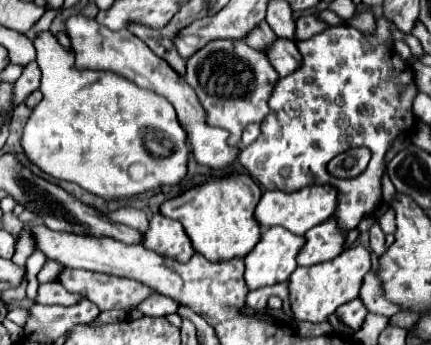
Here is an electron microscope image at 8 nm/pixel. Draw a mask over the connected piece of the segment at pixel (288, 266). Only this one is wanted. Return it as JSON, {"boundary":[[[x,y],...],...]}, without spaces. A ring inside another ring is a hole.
{"boundary":[[[284,227],[266,229],[258,245],[244,257],[248,289],[260,289],[288,281],[296,269],[296,253],[304,245],[304,237],[284,231]]]}

